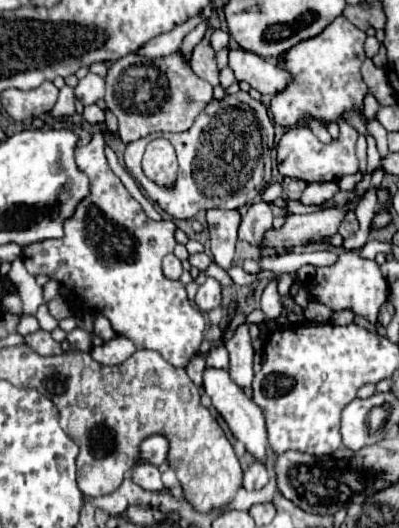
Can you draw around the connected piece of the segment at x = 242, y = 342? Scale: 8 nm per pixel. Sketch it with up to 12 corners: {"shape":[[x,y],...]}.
{"shape":[[249,321],[227,341],[231,379],[251,395]]}

